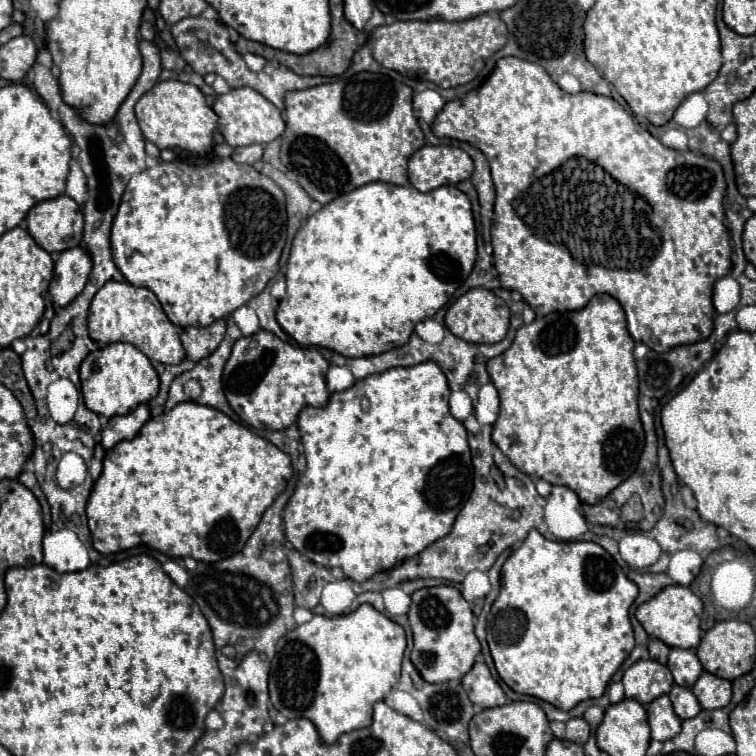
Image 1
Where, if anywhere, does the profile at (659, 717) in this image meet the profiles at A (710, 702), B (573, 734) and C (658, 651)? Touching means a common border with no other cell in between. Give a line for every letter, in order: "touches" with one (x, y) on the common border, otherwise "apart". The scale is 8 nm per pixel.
A: apart
B: apart
C: apart

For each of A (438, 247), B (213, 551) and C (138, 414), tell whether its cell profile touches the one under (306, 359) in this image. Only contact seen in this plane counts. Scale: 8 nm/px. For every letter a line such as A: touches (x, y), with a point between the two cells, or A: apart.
A: touches (307, 346)
B: touches (246, 425)
C: apart

